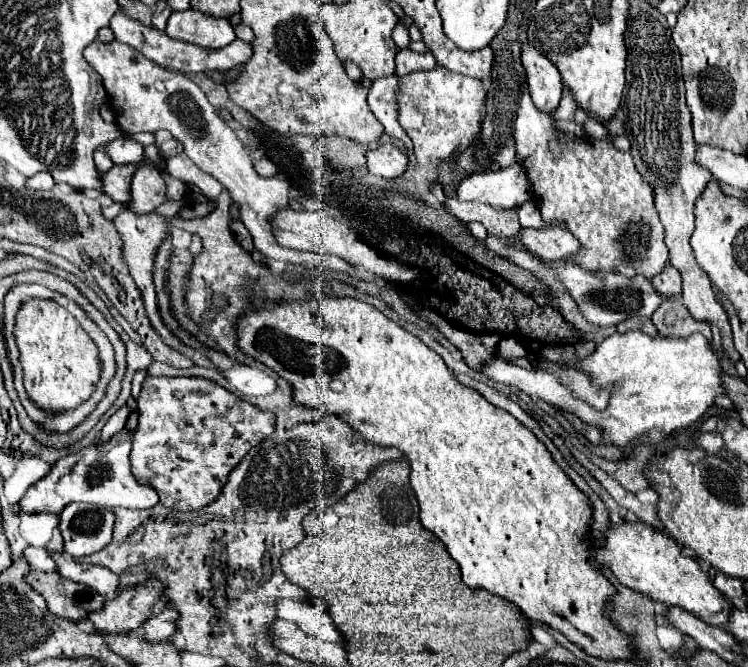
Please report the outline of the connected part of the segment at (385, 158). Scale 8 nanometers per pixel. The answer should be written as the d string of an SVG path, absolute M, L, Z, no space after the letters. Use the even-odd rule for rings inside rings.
M390 142L380 144L374 150L368 150L366 160L368 160L366 164L368 164L370 174L374 174L382 180L392 180L392 178L404 174L406 166L408 166L406 152Z

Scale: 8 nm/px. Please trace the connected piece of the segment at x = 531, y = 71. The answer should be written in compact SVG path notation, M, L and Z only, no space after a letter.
M528 44L522 50L522 64L528 76L528 90L534 106L552 116L562 98L562 80L558 70L550 64L550 60L546 60L546 56Z

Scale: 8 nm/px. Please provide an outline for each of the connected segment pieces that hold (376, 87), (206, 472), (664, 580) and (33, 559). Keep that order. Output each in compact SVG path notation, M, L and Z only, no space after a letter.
M388 76L382 80L374 80L372 88L368 92L368 106L372 108L374 116L382 122L384 130L388 136L400 140L406 148L412 148L410 138L406 136L406 132L402 130L402 126L398 124L398 102L396 102L396 90L400 86L400 78L398 76Z
M146 378L138 398L138 428L132 438L132 474L158 492L162 506L180 512L200 510L216 500L228 472L254 444L270 436L272 430L274 416L270 412L240 400L206 378Z
M644 522L608 524L604 546L594 552L594 562L600 568L610 568L620 584L656 602L678 606L712 626L726 624L726 608L730 608L730 602L710 584L710 578L700 564L694 558L684 556L682 546L678 546L670 536Z
M28 546L24 550L24 560L34 570L42 570L42 572L54 572L56 570L56 564L52 562L52 558L48 556L48 552L44 548L32 548L32 546Z

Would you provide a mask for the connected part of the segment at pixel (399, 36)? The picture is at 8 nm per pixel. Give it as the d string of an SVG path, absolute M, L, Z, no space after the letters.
M396 24L394 32L392 32L392 40L396 42L398 48L408 48L410 46L410 34L408 28L404 24Z

